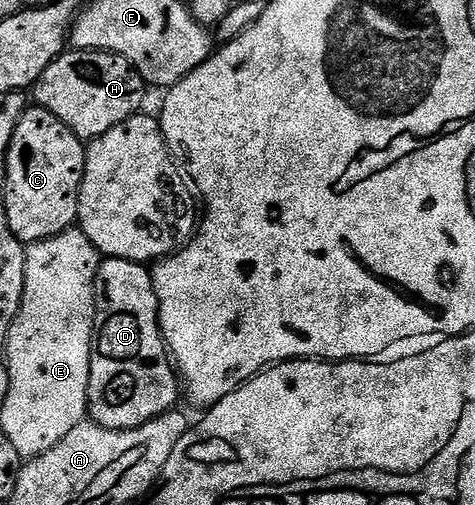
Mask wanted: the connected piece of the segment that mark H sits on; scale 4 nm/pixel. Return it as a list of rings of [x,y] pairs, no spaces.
[[[94,49],[66,51],[52,61],[39,75],[31,90],[38,106],[59,119],[82,142],[88,143],[111,131],[127,118],[142,112],[147,86],[125,57],[114,53],[100,53]]]

